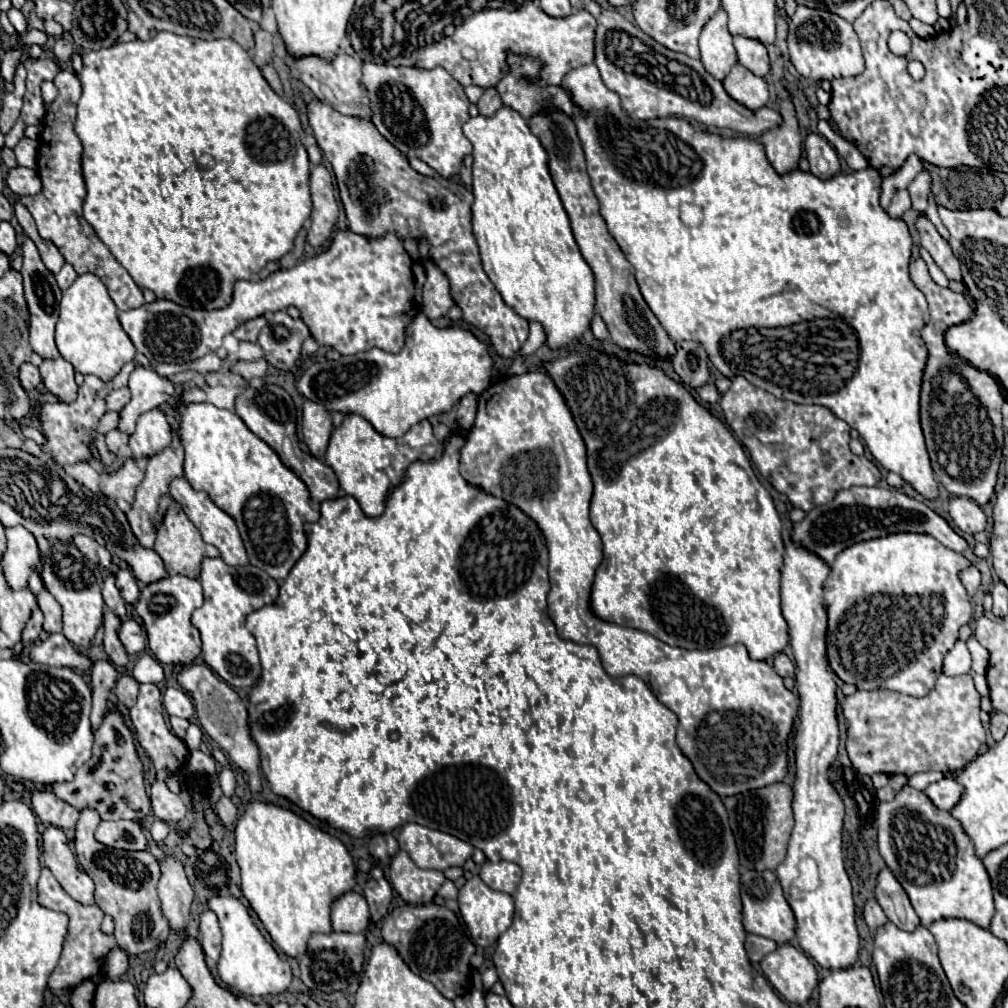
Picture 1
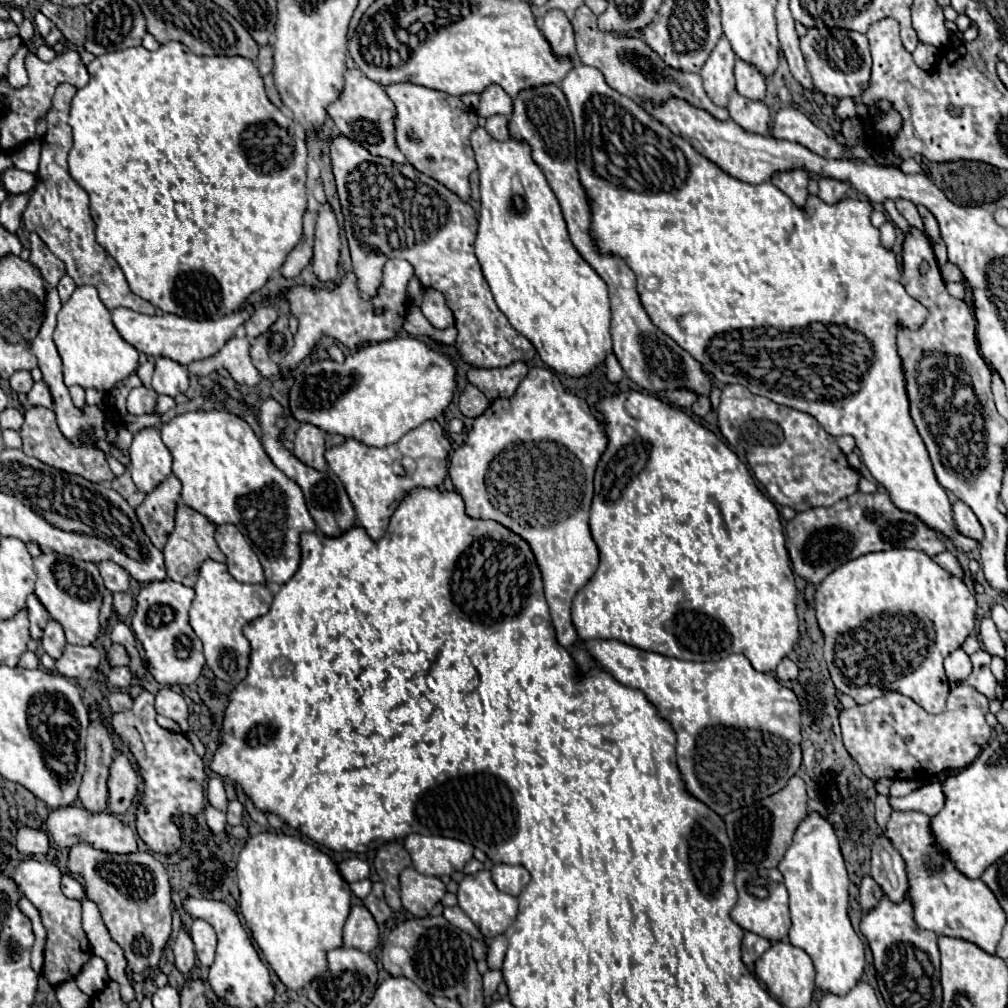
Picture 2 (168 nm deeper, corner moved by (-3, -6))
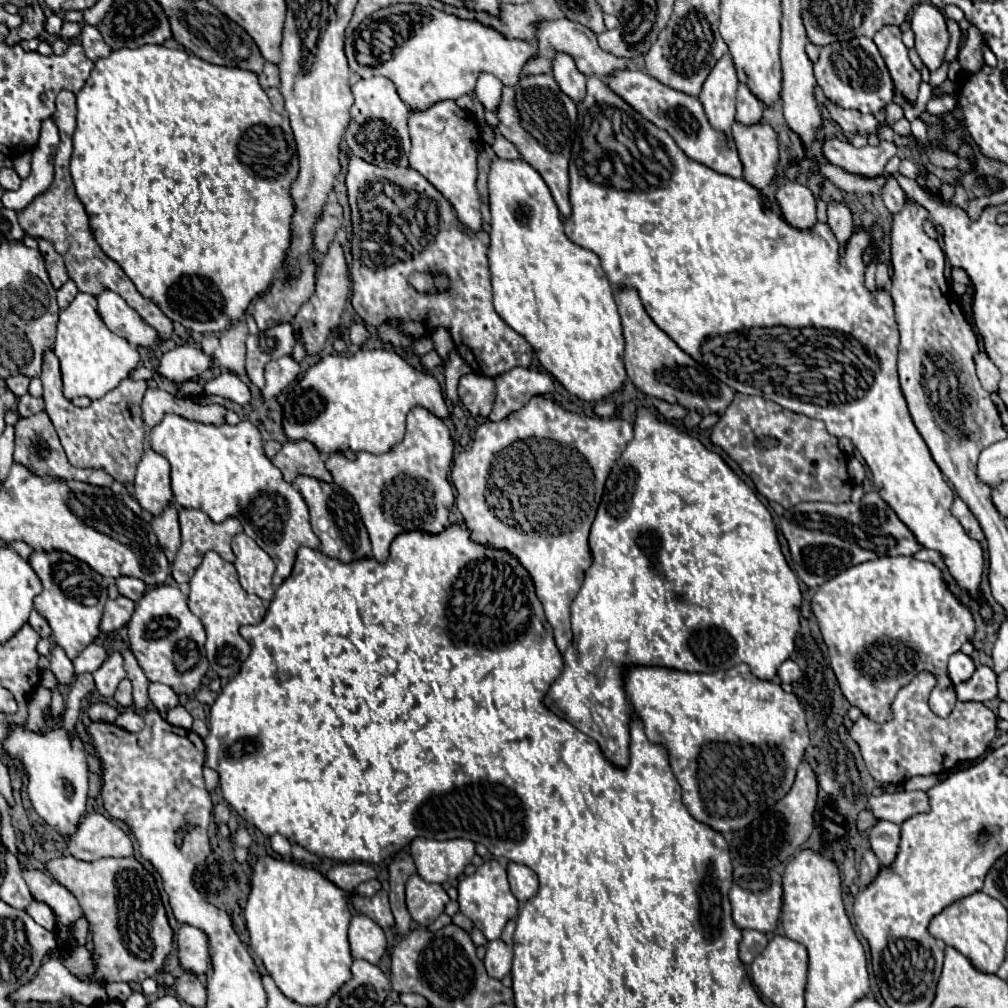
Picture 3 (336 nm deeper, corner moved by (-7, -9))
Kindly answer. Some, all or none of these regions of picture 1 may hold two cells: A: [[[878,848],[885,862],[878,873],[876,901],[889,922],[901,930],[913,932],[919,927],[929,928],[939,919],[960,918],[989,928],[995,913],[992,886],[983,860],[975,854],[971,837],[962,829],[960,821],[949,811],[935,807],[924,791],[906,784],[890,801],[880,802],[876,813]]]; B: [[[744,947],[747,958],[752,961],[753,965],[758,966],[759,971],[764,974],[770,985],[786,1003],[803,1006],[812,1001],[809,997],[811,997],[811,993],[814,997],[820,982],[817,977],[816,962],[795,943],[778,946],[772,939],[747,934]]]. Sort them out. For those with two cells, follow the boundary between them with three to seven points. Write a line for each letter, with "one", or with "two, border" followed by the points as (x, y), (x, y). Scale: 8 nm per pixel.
A: two, border (886, 866), (908, 896), (912, 909), (920, 920), (921, 925)
B: two, border (777, 945), (767, 954), (758, 965)

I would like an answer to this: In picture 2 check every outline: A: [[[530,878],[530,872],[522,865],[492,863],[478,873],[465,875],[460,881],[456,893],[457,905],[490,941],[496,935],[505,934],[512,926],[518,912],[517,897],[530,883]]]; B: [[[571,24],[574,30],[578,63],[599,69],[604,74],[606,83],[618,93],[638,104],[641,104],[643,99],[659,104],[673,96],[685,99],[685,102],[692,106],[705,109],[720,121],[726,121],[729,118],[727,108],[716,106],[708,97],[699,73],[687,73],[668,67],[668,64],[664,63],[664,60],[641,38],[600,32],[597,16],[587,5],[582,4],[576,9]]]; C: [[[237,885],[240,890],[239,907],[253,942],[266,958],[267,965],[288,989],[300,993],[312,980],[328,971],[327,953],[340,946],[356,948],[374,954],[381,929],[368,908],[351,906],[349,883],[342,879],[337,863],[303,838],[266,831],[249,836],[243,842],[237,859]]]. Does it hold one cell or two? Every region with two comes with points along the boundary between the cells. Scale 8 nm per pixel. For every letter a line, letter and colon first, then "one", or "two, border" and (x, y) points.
A: two, border (490, 867), (491, 879), (495, 885), (500, 890), (516, 898)
B: one
C: two, border (351, 906), (342, 927), (343, 945)

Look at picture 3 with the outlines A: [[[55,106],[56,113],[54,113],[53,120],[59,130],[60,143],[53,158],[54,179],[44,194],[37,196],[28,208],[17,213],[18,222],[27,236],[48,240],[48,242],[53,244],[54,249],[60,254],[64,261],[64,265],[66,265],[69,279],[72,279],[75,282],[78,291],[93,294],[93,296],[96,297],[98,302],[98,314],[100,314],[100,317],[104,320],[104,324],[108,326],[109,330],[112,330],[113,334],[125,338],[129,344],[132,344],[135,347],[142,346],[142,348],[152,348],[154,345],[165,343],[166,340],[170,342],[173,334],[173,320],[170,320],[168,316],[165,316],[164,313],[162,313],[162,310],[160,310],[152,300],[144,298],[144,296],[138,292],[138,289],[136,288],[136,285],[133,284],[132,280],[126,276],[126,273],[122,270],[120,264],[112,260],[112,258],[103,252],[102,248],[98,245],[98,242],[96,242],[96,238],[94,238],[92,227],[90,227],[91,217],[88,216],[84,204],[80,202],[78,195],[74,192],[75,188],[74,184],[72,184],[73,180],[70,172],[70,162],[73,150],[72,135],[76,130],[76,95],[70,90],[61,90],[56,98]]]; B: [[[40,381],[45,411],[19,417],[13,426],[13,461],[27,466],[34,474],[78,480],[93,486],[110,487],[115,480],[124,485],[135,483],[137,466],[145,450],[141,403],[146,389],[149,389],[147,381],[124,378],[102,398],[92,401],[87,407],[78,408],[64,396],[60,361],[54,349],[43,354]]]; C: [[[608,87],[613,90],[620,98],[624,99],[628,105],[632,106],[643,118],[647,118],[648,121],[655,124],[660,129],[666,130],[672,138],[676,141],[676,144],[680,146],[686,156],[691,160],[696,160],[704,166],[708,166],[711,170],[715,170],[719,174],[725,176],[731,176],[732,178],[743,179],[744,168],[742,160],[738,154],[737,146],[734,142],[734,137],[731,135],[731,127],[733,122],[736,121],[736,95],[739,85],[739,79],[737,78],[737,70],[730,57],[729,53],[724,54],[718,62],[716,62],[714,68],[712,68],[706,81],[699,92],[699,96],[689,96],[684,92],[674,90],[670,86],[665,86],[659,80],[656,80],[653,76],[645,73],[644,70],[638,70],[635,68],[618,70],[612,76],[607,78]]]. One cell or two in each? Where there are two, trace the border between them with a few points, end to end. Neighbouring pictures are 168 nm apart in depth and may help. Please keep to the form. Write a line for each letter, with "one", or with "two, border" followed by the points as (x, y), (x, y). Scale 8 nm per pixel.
A: two, border (96, 297), (105, 289), (117, 293), (159, 334), (162, 342)
B: two, border (45, 411), (57, 433), (67, 459), (78, 468), (101, 468), (114, 480)
C: two, border (697, 96), (709, 123), (717, 129), (730, 133)

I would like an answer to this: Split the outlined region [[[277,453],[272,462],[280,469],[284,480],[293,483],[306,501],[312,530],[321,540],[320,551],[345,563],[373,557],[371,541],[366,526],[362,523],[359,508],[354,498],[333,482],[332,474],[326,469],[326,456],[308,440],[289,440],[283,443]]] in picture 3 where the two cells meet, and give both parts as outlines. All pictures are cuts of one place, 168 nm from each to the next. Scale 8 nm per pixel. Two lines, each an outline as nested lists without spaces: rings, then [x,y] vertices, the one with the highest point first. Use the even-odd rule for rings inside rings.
[[[289,440],[283,443],[272,462],[282,472],[286,482],[293,483],[299,475],[312,476],[322,482],[333,481],[332,474],[326,469],[323,453],[308,440]]]
[[[306,475],[296,477],[293,485],[300,491],[309,508],[312,530],[321,540],[320,551],[345,563],[373,557],[371,541],[366,526],[362,523],[359,508],[346,490],[333,481],[322,482]]]

